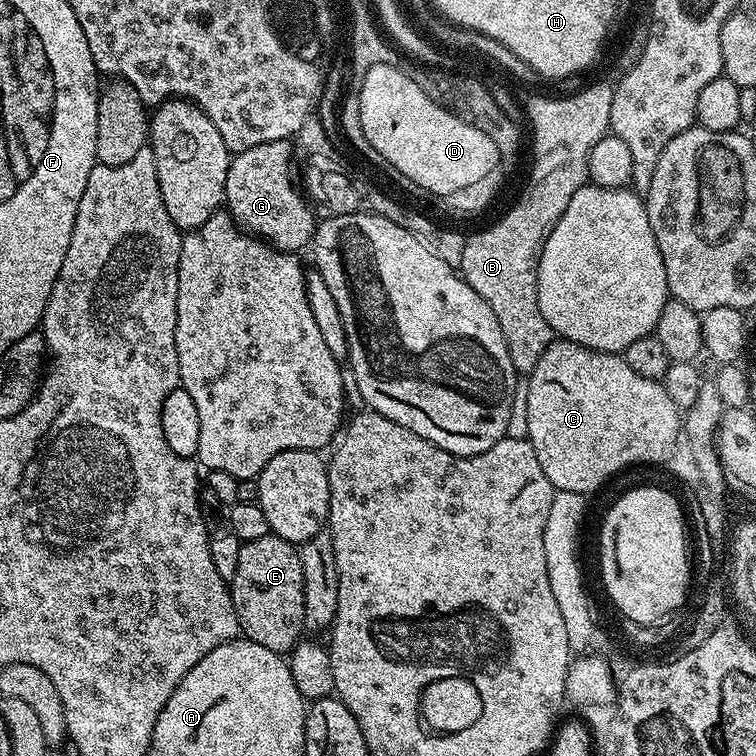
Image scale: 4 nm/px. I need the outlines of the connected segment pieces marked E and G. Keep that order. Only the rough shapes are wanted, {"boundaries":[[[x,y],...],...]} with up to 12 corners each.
{"boundaries":[[[243,541],[230,581],[240,631],[281,654],[305,631],[297,545]],[[292,146],[235,153],[224,204],[240,231],[296,254],[318,220]]]}

